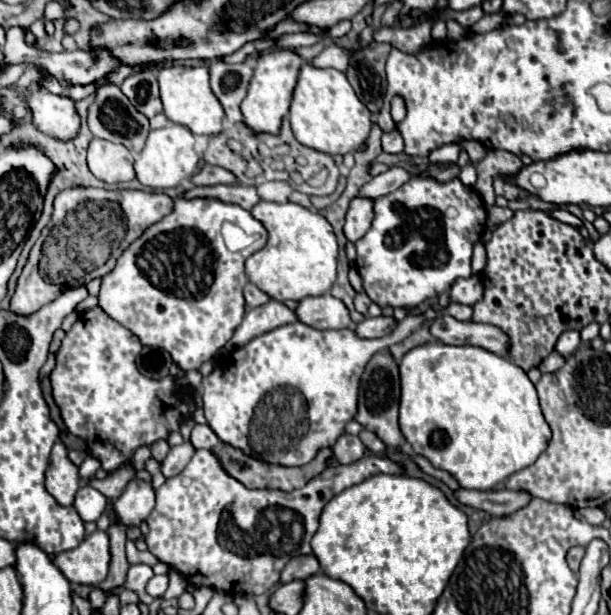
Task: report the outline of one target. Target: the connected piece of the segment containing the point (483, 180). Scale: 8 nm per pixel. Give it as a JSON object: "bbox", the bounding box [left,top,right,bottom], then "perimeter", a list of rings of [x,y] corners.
{"bbox":[474,150,524,206],"perimeter":[[[490,150],[484,160],[476,164],[478,170],[478,182],[474,184],[474,190],[482,196],[486,206],[494,204],[494,188],[492,188],[492,176],[516,176],[524,168],[524,162],[504,150]]]}

